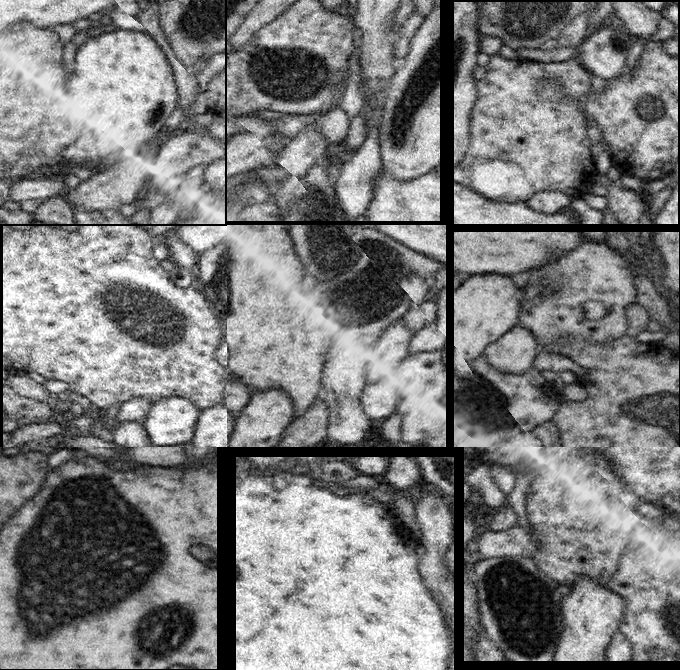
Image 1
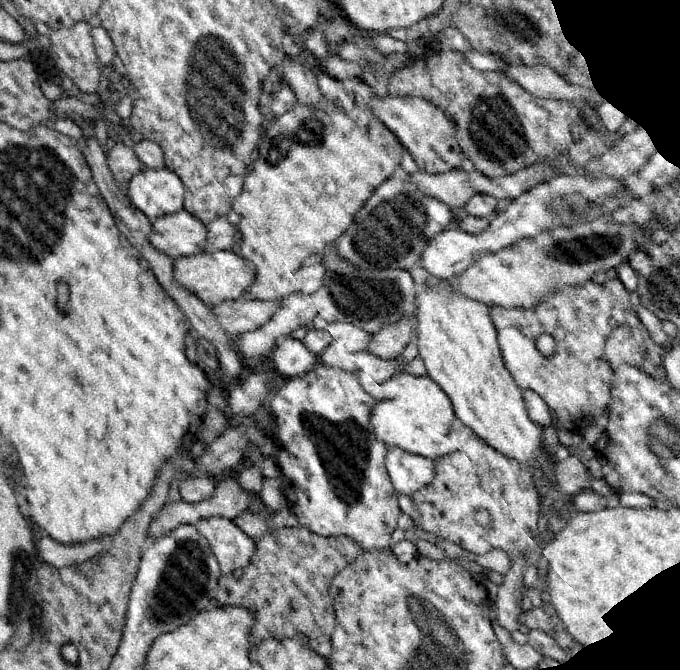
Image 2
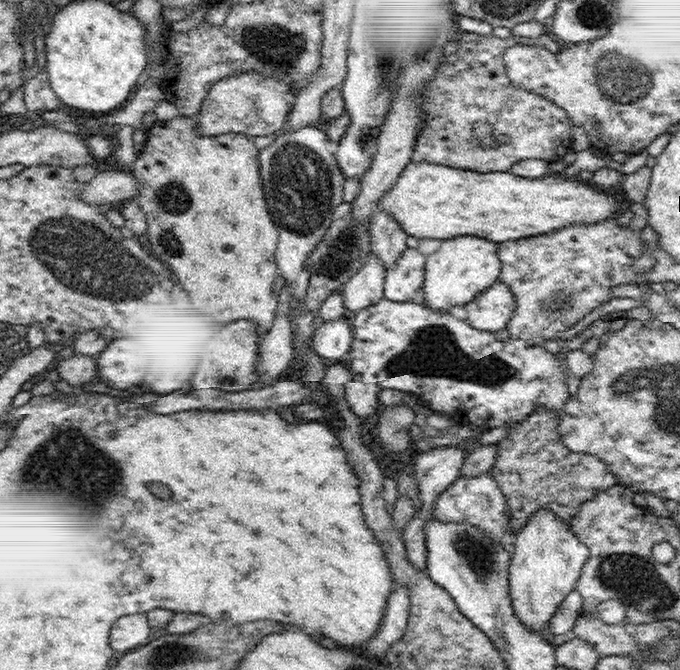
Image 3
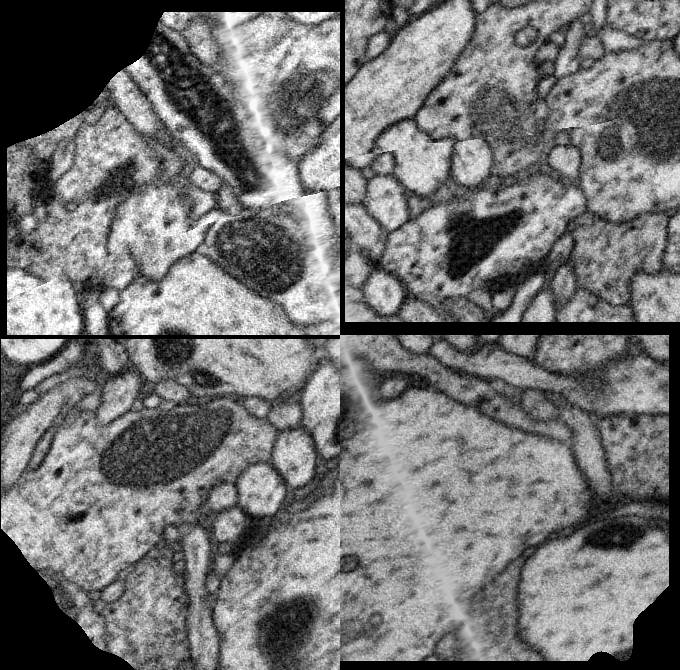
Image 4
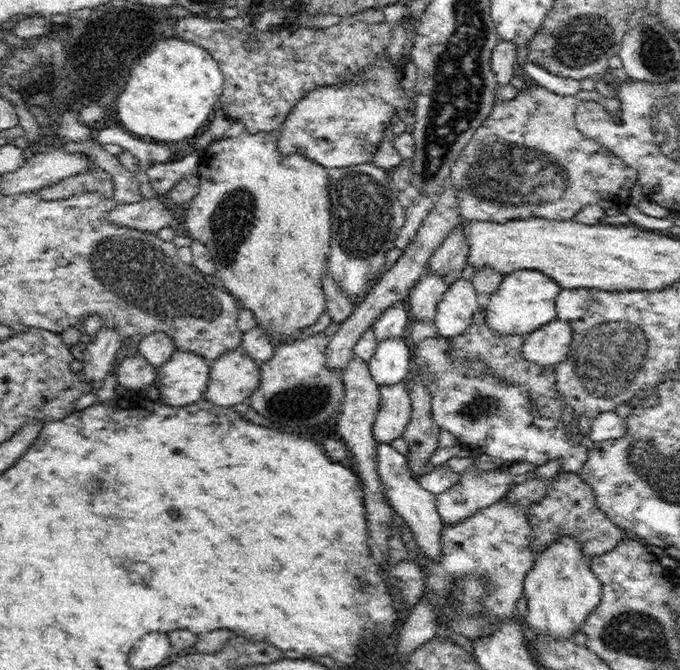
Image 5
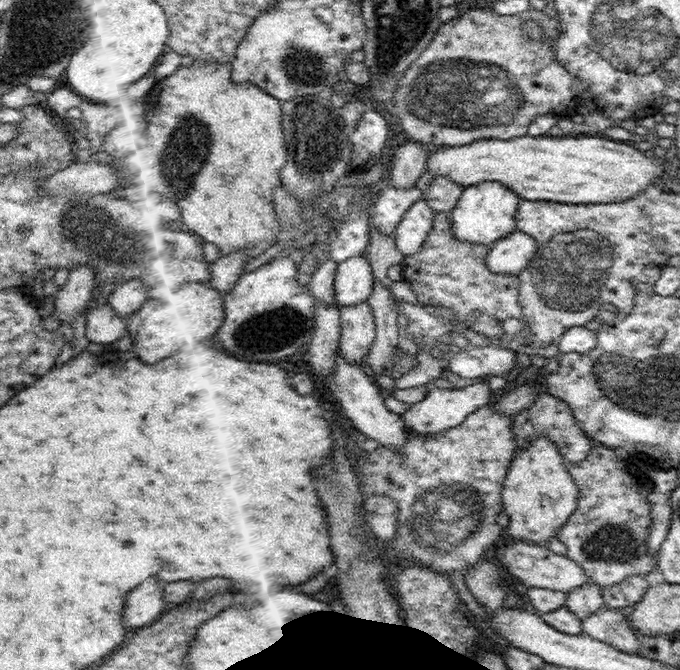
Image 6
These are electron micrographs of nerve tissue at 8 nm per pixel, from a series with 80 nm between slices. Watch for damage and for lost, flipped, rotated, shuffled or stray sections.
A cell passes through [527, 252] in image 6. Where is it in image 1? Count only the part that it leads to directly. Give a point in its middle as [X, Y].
[516, 353]

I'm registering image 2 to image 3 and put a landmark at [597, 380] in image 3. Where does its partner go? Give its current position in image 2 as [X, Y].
[398, 581]

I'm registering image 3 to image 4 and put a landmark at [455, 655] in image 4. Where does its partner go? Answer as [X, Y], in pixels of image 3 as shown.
[165, 628]

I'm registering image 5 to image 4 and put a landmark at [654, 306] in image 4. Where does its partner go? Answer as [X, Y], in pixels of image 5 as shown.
[550, 584]

